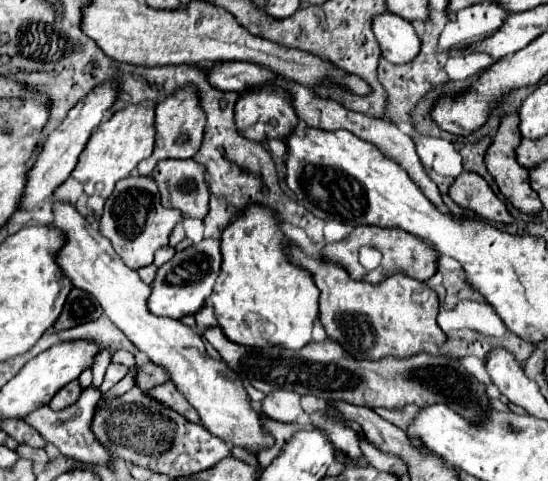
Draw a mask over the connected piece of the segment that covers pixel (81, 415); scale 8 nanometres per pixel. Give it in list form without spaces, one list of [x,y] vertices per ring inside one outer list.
[[[86,388],[80,394],[76,404],[72,404],[72,406],[60,410],[60,412],[54,412],[48,406],[40,406],[32,414],[24,416],[22,420],[28,422],[34,430],[38,430],[42,434],[42,438],[48,444],[54,444],[64,456],[80,460],[84,464],[104,464],[104,462],[108,462],[108,452],[104,450],[104,446],[100,442],[96,442],[96,436],[90,432],[92,414],[94,414],[94,408],[96,408],[98,400],[100,400],[100,392],[94,390],[94,388]]]

